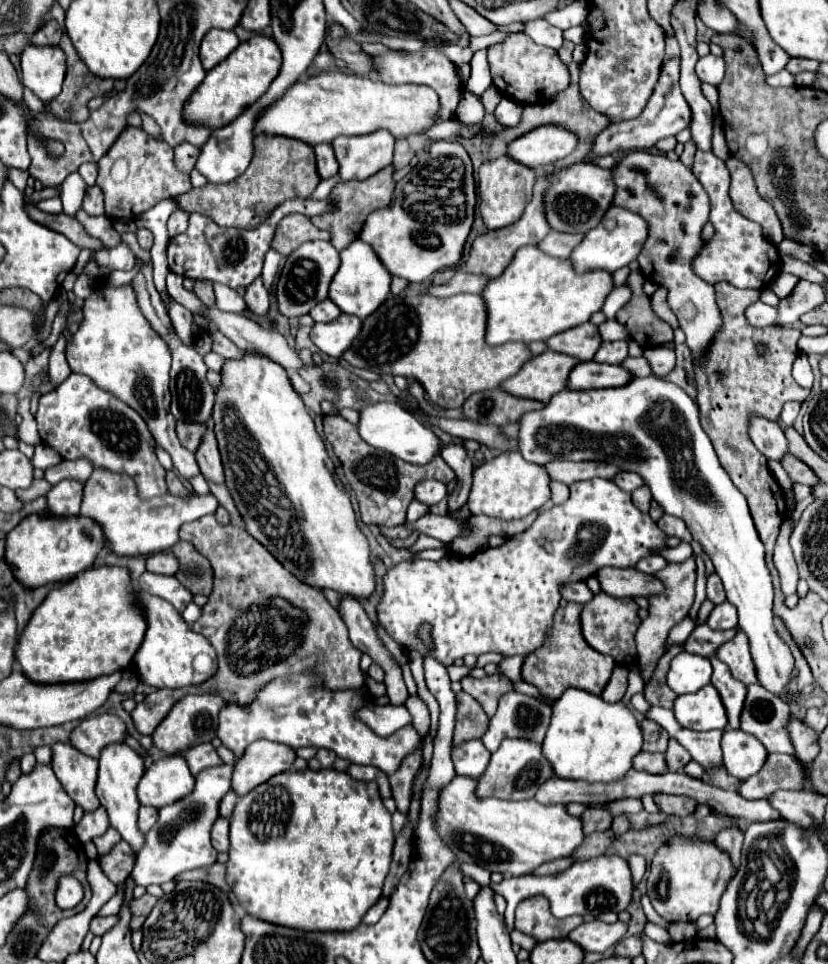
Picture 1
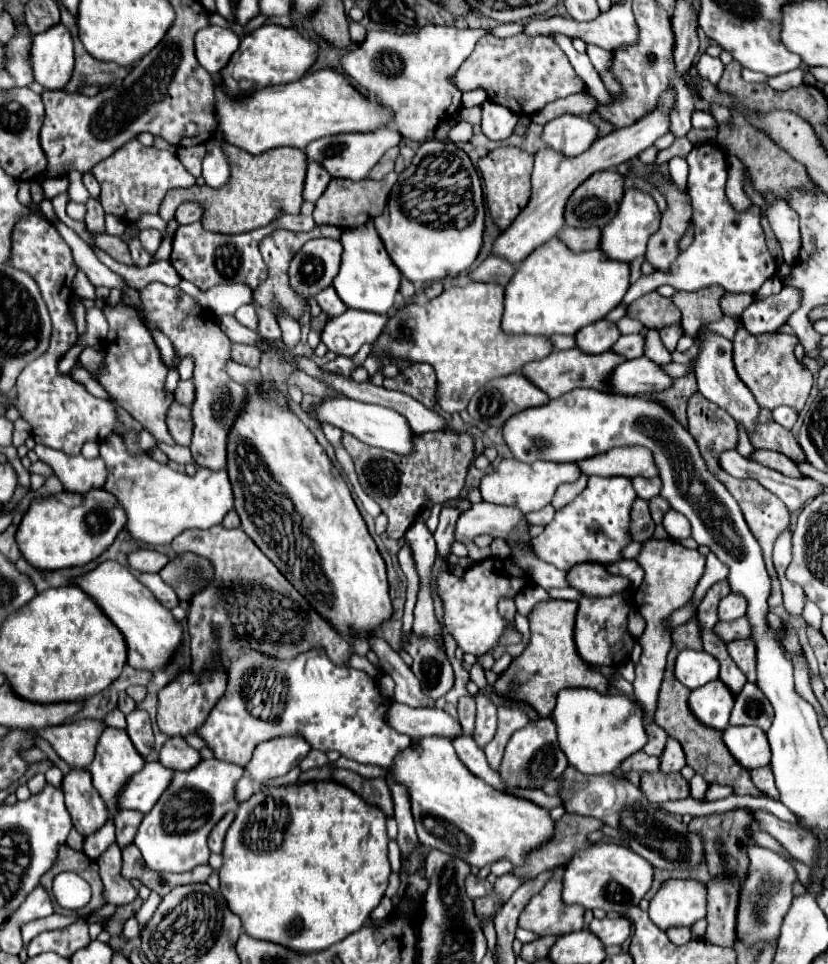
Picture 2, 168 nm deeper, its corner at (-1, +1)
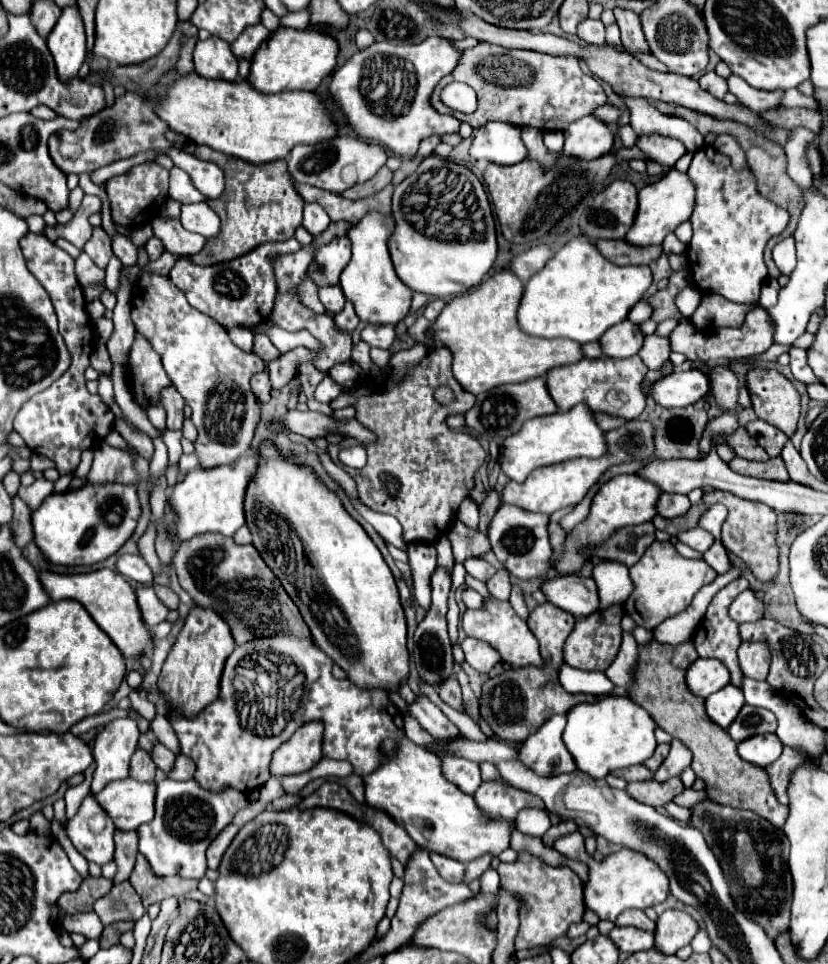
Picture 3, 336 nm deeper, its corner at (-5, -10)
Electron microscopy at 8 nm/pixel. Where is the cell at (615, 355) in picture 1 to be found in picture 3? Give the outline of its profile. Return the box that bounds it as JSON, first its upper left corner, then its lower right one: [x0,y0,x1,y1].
[639,336,671,370]

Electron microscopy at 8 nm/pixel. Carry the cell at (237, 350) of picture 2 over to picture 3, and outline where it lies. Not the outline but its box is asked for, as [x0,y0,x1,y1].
[251,372,271,404]

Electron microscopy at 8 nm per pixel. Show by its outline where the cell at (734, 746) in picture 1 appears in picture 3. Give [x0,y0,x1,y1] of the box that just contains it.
[739,734,783,768]

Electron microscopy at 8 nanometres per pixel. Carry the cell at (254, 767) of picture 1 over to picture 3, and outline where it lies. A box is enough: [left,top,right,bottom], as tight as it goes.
[271,722,323,778]

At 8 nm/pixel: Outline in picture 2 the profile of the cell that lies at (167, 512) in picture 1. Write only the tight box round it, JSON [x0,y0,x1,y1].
[101,435,233,545]

